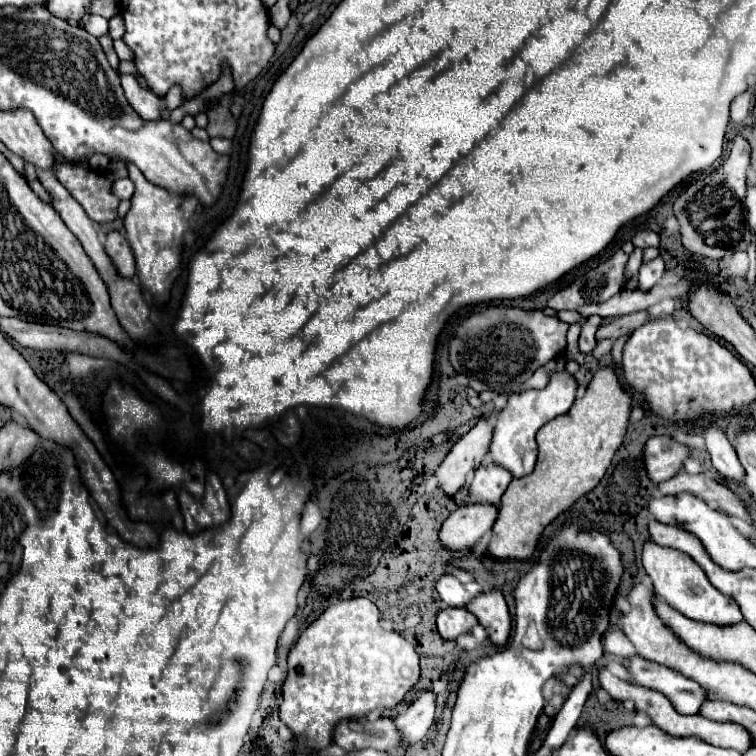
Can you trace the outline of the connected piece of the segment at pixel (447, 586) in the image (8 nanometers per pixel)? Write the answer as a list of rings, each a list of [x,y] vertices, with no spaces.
[[[441,576],[437,580],[437,592],[441,596],[441,600],[451,606],[451,608],[465,608],[467,602],[471,602],[473,598],[477,598],[479,594],[483,594],[483,588],[477,582],[459,582],[455,576]]]

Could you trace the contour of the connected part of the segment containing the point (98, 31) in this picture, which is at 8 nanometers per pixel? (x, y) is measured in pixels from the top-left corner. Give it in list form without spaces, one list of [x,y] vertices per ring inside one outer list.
[[[91,14],[88,22],[85,24],[85,28],[93,34],[93,36],[103,36],[103,34],[108,34],[108,20],[102,16]]]

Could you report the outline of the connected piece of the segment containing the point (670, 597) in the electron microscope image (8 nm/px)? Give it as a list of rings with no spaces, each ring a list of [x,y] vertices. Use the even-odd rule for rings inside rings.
[[[647,540],[643,544],[643,568],[649,574],[649,578],[653,580],[653,590],[655,594],[665,600],[671,608],[675,608],[677,612],[681,612],[683,616],[691,618],[691,620],[699,620],[699,622],[709,622],[709,624],[737,624],[743,620],[739,606],[735,604],[735,600],[723,596],[705,576],[705,572],[699,568],[699,564],[695,564],[695,560],[691,560],[691,556],[675,550],[675,548],[663,548],[659,544],[655,544],[653,540]]]

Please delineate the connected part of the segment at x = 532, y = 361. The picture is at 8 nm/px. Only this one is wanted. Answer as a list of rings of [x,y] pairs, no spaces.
[[[489,306],[483,312],[471,314],[457,326],[455,338],[449,342],[449,360],[457,374],[471,382],[469,386],[473,390],[511,392],[513,386],[523,384],[537,366],[565,352],[567,330],[567,322],[539,310],[525,312],[521,308]]]

